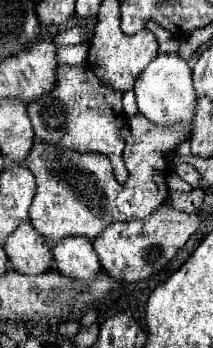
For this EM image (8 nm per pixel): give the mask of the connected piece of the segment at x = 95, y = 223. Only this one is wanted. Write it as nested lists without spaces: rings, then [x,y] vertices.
[[[137,114],[127,118],[123,140],[125,164],[129,170],[125,184],[115,180],[111,164],[103,154],[75,154],[61,146],[35,144],[25,164],[37,180],[37,194],[31,204],[31,224],[39,234],[49,242],[59,242],[67,236],[95,240],[109,224],[147,218],[165,204],[169,192],[161,190],[159,180],[167,178],[167,154],[179,146],[179,130],[159,130],[159,126],[151,126],[147,118]]]

